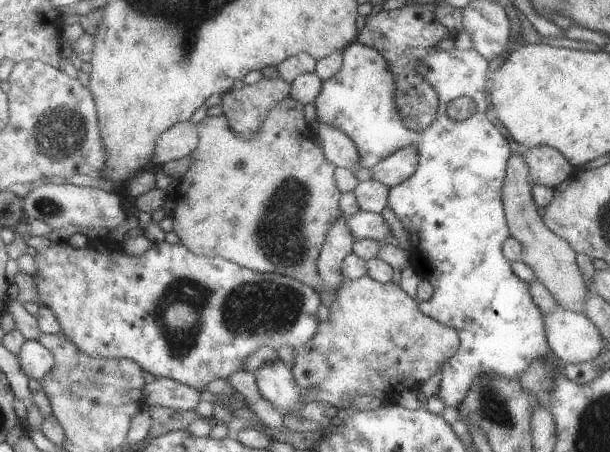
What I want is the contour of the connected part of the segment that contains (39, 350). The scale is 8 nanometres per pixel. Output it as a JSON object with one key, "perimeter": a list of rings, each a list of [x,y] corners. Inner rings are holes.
{"perimeter":[[[25,340],[16,357],[21,372],[39,383],[53,365],[53,355],[38,340]]]}

